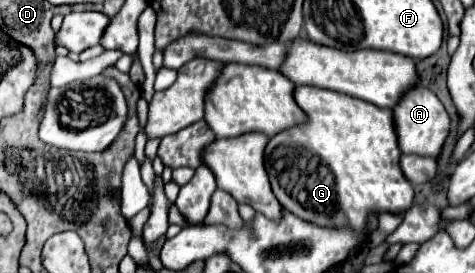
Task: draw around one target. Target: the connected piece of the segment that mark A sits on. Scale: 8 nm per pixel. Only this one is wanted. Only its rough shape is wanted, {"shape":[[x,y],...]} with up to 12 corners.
{"shape":[[419,84],[393,108],[401,152],[437,160],[451,116]]}

